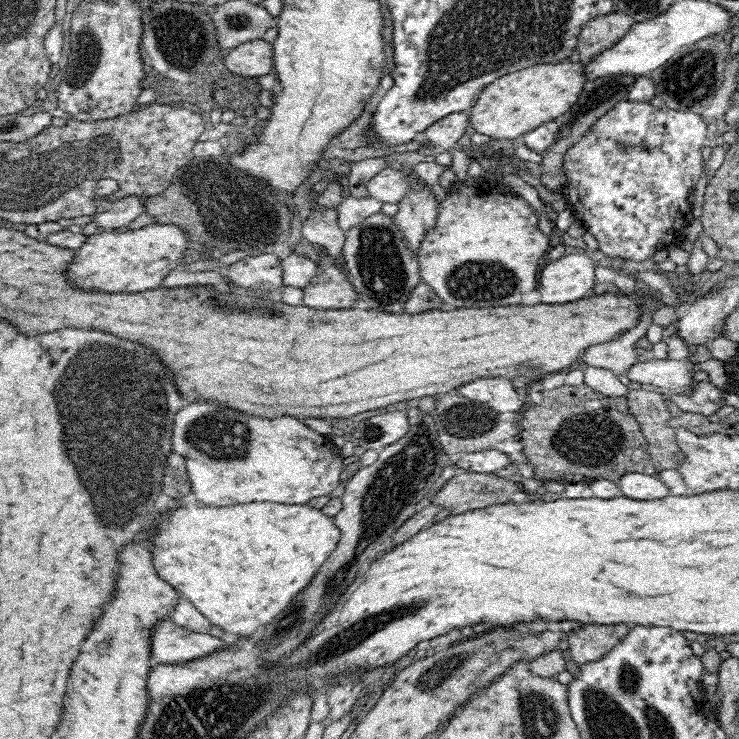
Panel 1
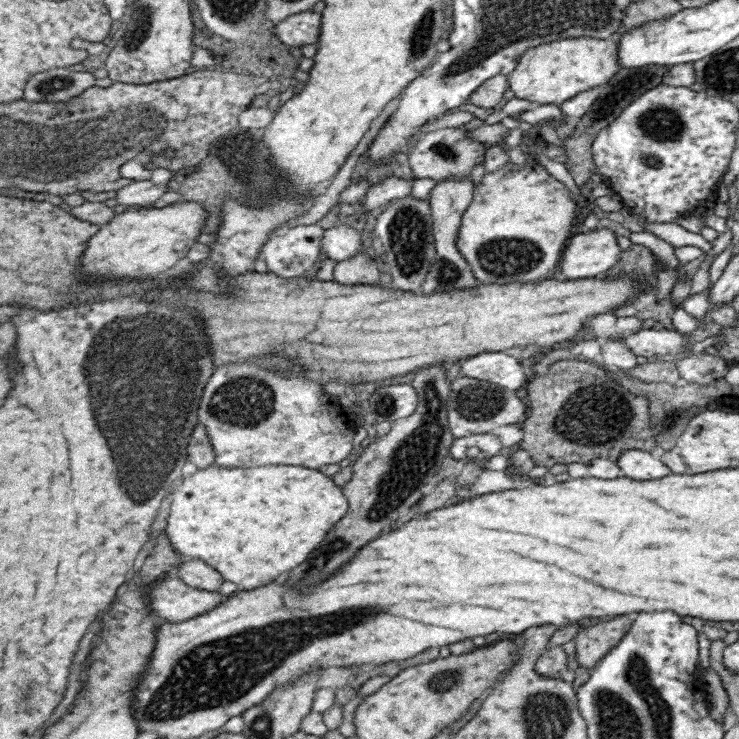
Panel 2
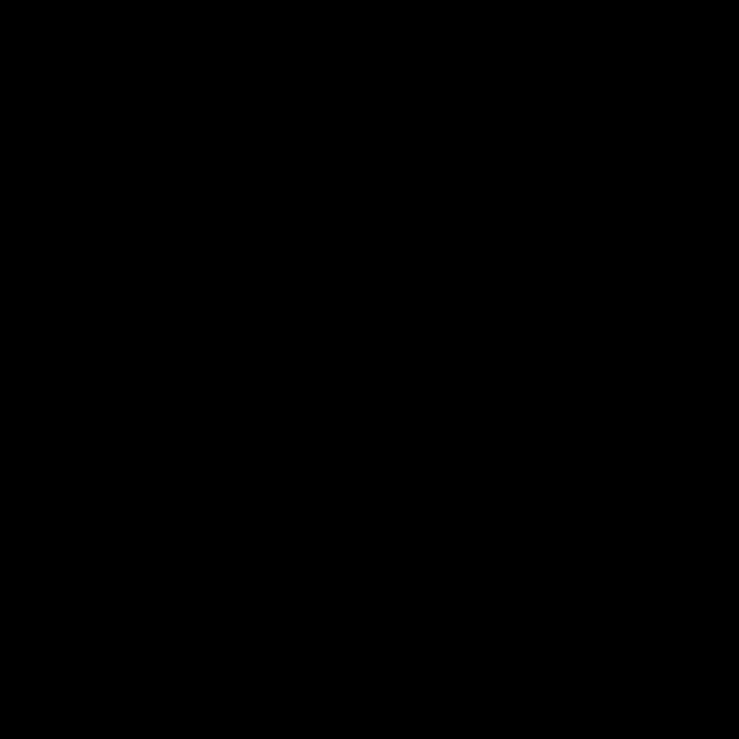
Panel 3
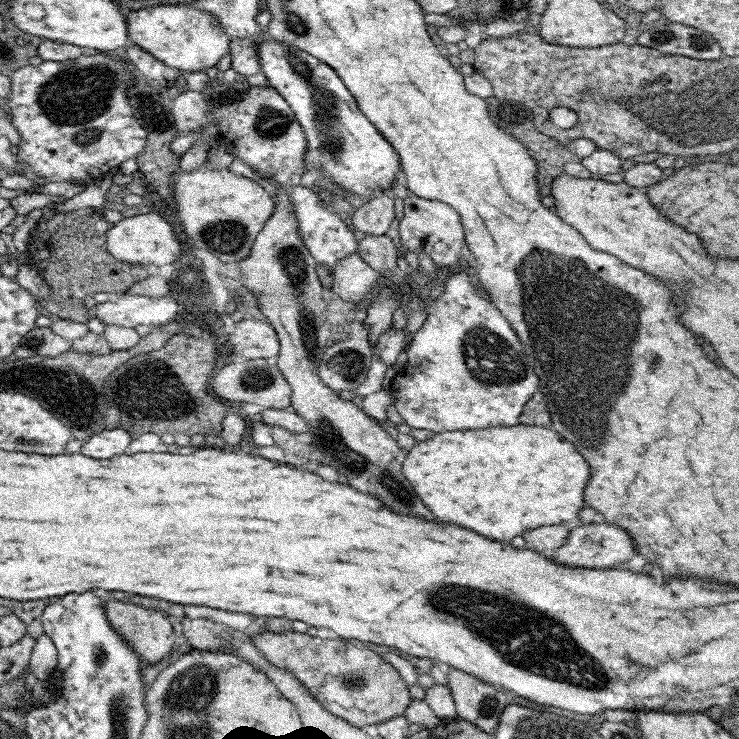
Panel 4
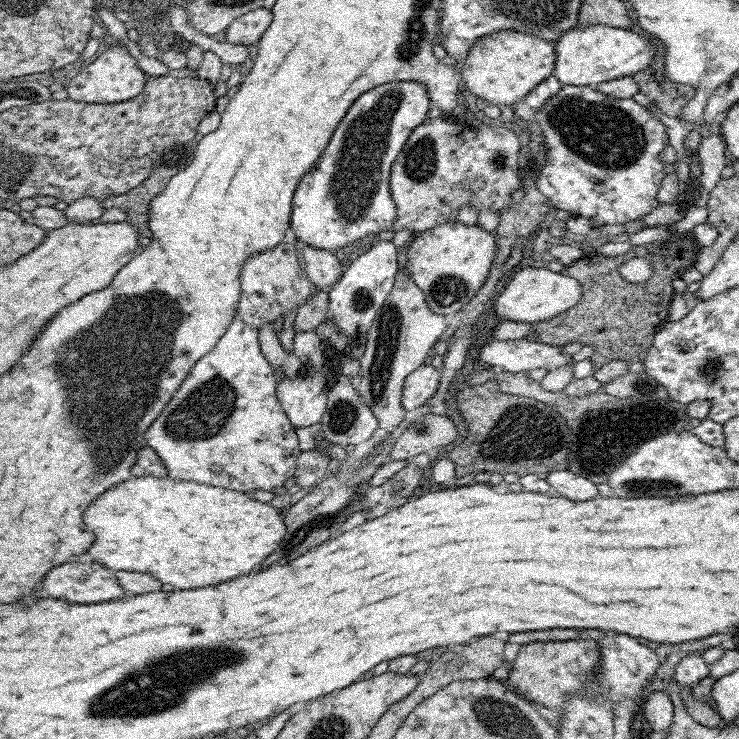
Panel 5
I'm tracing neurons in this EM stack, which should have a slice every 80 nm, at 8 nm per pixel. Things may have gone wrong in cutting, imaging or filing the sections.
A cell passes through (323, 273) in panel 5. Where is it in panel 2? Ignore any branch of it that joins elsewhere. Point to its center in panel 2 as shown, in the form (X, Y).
(341, 243)

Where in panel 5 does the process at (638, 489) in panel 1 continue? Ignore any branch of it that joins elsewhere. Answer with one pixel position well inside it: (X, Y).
(576, 488)

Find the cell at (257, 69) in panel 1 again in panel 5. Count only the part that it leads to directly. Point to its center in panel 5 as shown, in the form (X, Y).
(246, 29)

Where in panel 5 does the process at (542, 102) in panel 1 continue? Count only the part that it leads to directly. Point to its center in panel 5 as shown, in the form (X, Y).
(503, 67)

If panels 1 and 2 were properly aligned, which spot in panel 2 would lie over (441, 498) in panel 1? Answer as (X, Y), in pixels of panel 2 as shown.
(447, 486)

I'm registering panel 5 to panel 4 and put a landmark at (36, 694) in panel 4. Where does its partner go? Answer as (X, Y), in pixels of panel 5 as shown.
(667, 738)

